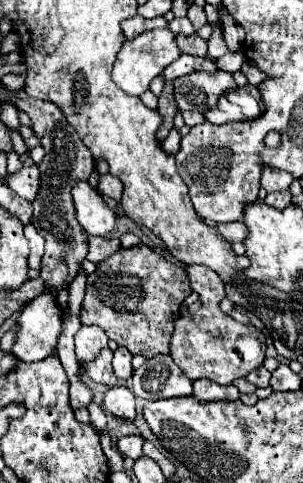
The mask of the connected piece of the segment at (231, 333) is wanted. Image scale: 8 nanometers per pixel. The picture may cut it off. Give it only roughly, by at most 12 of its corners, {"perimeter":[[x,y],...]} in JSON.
{"perimeter":[[187,267],[203,307],[181,311],[171,357],[229,385],[263,363],[265,337],[219,309],[213,269]]}

